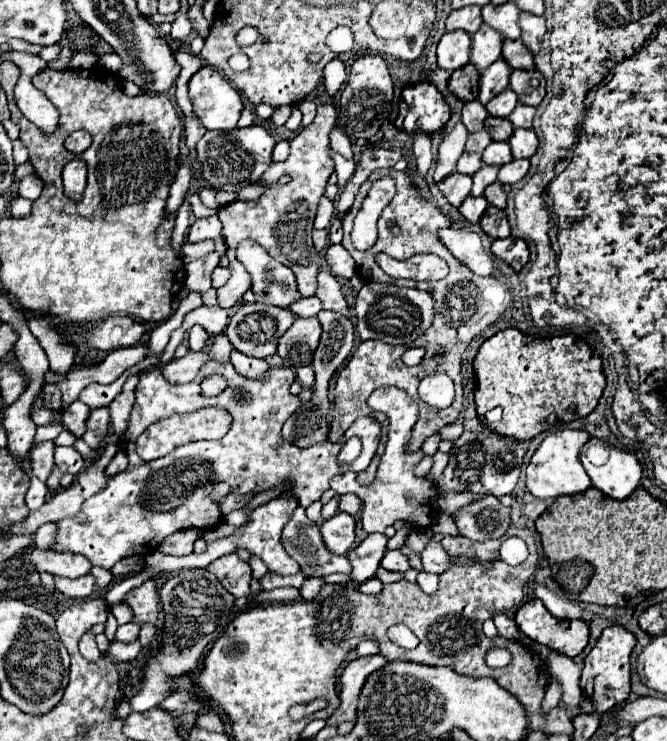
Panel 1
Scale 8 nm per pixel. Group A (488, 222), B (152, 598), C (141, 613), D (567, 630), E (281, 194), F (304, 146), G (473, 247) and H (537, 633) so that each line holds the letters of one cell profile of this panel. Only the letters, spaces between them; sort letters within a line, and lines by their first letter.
A
B C
D H
E F
G

